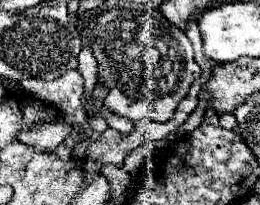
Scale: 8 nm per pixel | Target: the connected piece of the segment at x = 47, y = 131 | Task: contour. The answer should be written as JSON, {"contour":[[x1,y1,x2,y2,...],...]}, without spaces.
{"contour":[[40,123,40,125,32,127,32,129,20,131,20,133,16,135,16,139,18,139,20,143,24,143,24,145,34,147,36,151,54,151,54,149,70,135,72,127,78,127,78,125,72,125,72,123]]}

